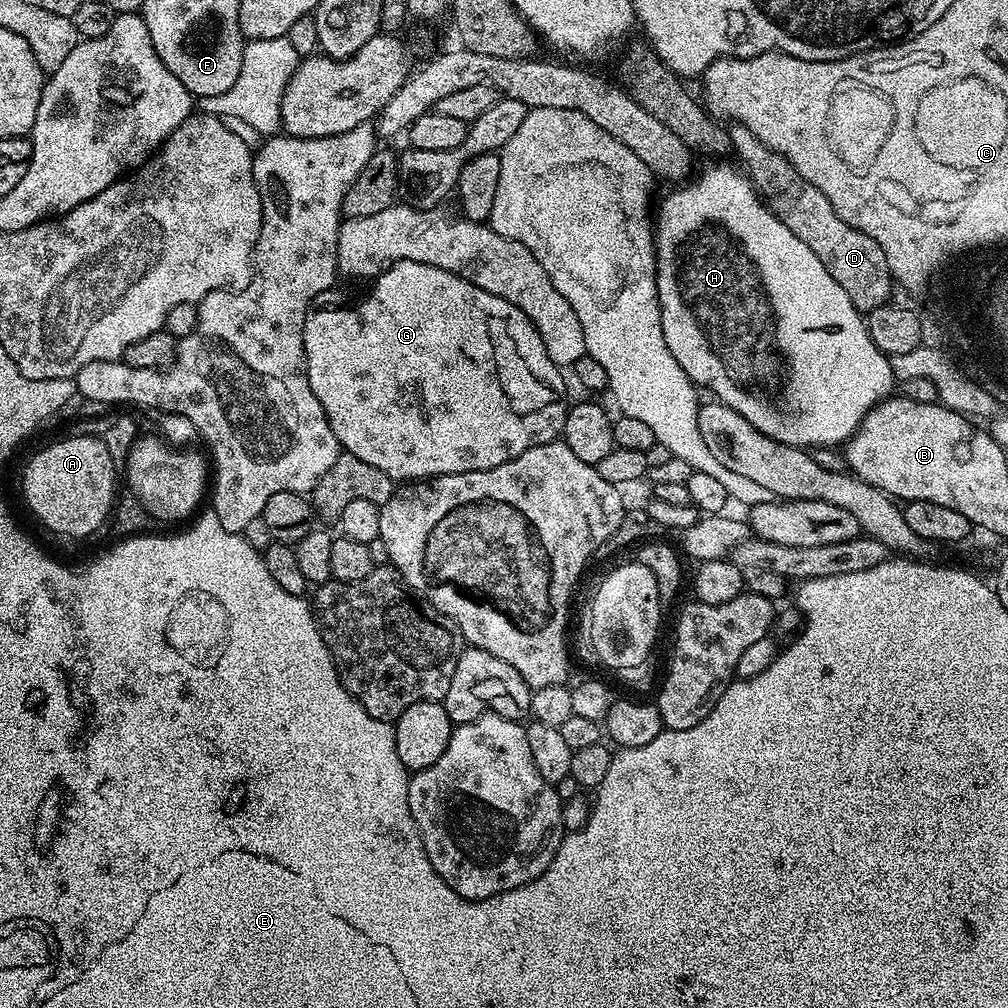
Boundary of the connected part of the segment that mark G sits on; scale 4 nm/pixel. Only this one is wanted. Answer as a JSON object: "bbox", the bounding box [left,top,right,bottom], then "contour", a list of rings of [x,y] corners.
{"bbox":[304,260,570,482],"contour":[[[399,260],[384,269],[371,284],[372,289],[361,304],[356,304],[353,308],[335,308],[332,304],[325,308],[313,307],[306,314],[304,323],[304,365],[308,368],[310,390],[314,390],[314,398],[322,402],[322,410],[343,451],[354,458],[362,458],[362,462],[370,462],[370,466],[378,466],[378,470],[382,470],[382,474],[386,474],[394,482],[415,482],[429,476],[490,470],[494,466],[502,466],[502,462],[518,458],[518,454],[526,454],[526,450],[534,446],[549,444],[563,433],[570,407],[569,401],[564,401],[565,373],[557,368],[550,354],[546,354],[544,339],[528,321],[526,314],[518,310],[518,306],[506,302],[506,298],[486,294],[486,290],[438,266],[409,260]]]}

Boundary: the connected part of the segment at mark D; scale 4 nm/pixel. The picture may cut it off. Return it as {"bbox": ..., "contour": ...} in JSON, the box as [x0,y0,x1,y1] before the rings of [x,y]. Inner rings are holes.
{"bbox":[728,123,894,314],"contour":[[[733,123],[728,128],[730,142],[734,149],[735,155],[740,155],[739,163],[749,180],[752,181],[757,193],[762,197],[765,204],[772,213],[794,234],[797,238],[802,238],[810,250],[830,270],[834,282],[850,294],[850,302],[853,308],[857,308],[861,314],[873,312],[876,308],[883,308],[889,303],[888,295],[894,289],[892,271],[888,269],[886,254],[882,254],[882,246],[870,238],[870,234],[862,234],[854,226],[842,222],[830,206],[830,198],[818,190],[818,186],[806,182],[798,170],[782,154],[770,150],[746,126]]]}

